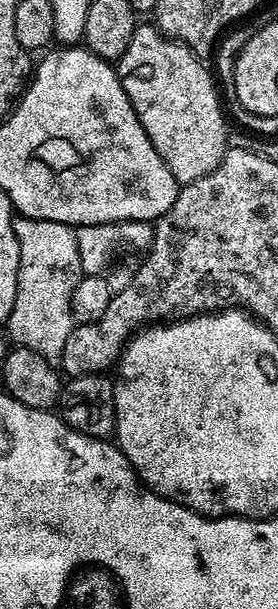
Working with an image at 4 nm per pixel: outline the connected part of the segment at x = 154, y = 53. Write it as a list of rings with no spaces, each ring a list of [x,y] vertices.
[[[139,25],[135,29],[131,41],[127,45],[127,49],[122,53],[120,59],[116,60],[115,66],[117,68],[117,76],[121,78],[121,84],[123,89],[127,93],[127,97],[131,101],[131,105],[135,109],[135,113],[139,117],[139,121],[143,125],[143,129],[147,133],[147,137],[151,141],[151,145],[155,145],[155,149],[159,153],[159,157],[163,157],[163,161],[167,165],[167,169],[171,169],[171,173],[176,177],[178,184],[184,185],[195,181],[199,177],[203,177],[207,173],[211,173],[213,170],[220,165],[225,156],[227,150],[227,142],[225,143],[225,119],[227,123],[227,115],[223,110],[223,103],[221,107],[221,99],[217,96],[217,91],[213,88],[213,83],[215,84],[214,76],[204,67],[202,60],[198,56],[194,55],[184,43],[177,42],[176,39],[168,38],[161,34],[157,30],[156,26],[149,25]]]

